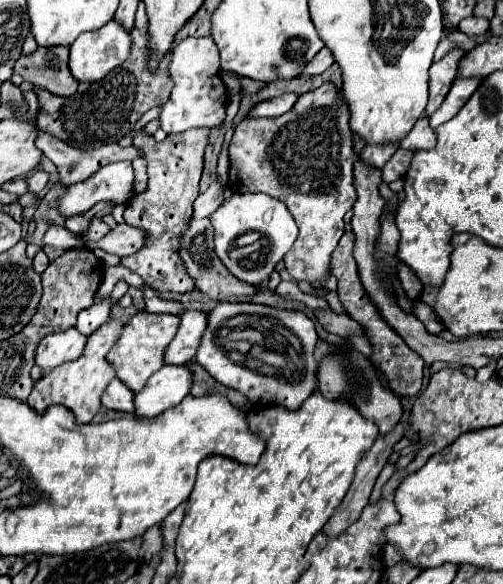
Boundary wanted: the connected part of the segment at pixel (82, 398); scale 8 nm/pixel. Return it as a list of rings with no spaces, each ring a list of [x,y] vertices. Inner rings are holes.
[[[109,320],[99,330],[95,330],[87,338],[85,350],[77,360],[73,360],[73,362],[69,360],[69,362],[53,368],[49,374],[41,376],[41,380],[35,382],[35,386],[27,398],[27,404],[31,408],[35,408],[37,412],[45,412],[45,408],[51,404],[63,404],[75,412],[77,424],[89,424],[101,408],[101,396],[103,396],[107,384],[115,378],[113,366],[107,360],[107,352],[113,348],[117,338],[121,336],[121,328],[123,328],[121,320]]]

